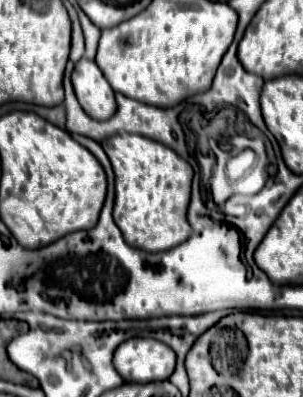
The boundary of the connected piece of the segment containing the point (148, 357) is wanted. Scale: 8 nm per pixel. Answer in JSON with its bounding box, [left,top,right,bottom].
[114,337,176,381]

